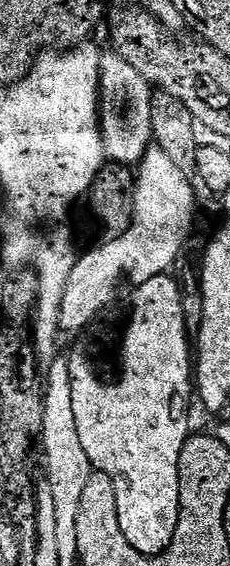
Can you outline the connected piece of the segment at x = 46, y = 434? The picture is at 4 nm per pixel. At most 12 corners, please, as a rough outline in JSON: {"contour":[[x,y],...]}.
{"contour":[[69,359],[45,375],[44,483],[56,534],[76,542],[90,459],[72,411]]}

